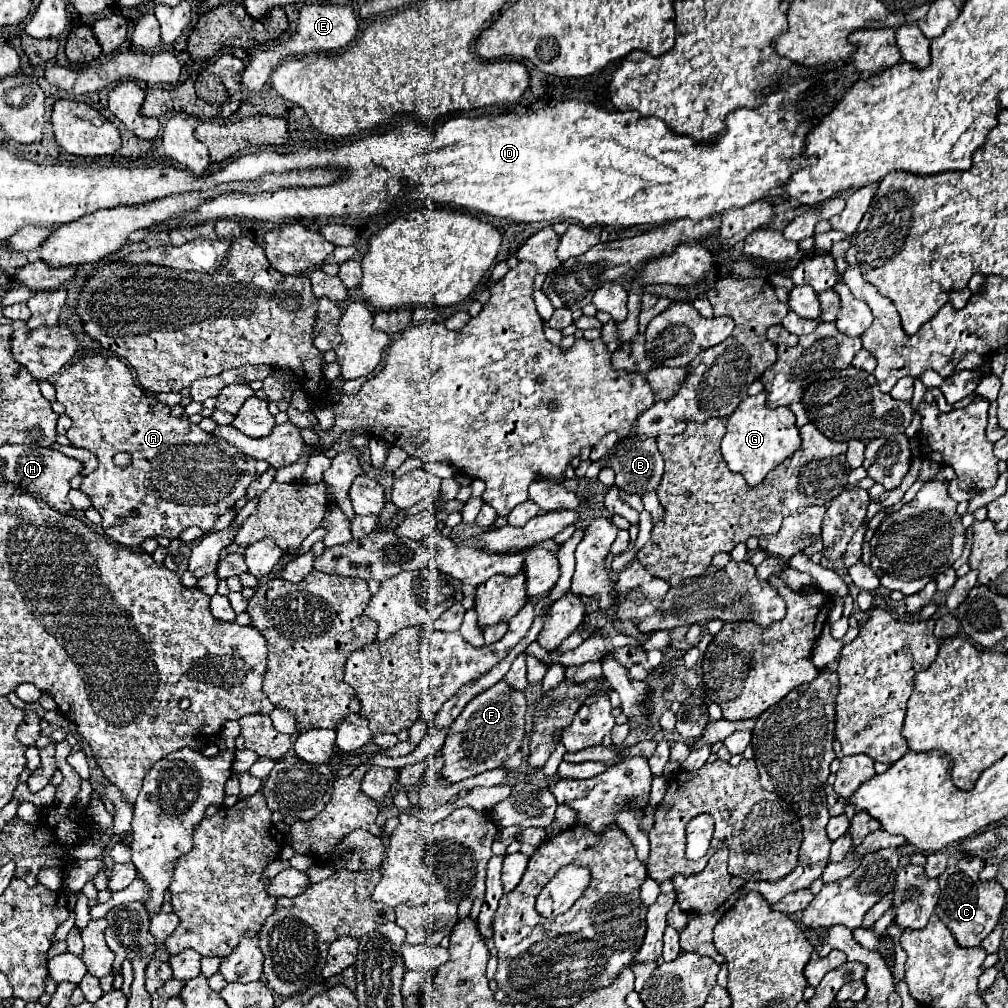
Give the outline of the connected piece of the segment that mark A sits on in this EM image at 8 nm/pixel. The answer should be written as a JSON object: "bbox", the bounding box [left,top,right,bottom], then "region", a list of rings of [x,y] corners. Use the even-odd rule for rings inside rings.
{"bbox":[55,356,269,548],"region":[[[115,356],[79,358],[59,372],[55,390],[57,402],[65,406],[65,414],[73,420],[73,426],[65,434],[69,444],[89,450],[99,460],[97,470],[83,476],[79,490],[89,496],[93,508],[101,514],[105,536],[121,546],[137,548],[145,538],[159,536],[173,540],[189,526],[199,526],[203,532],[209,532],[217,518],[235,506],[235,502],[245,496],[249,484],[269,468],[267,462],[241,454],[233,444],[201,430],[189,418],[171,416],[171,408],[157,398],[147,396],[143,388],[135,384],[129,366]],[[117,452],[129,454],[131,464],[115,466],[113,456]]]}

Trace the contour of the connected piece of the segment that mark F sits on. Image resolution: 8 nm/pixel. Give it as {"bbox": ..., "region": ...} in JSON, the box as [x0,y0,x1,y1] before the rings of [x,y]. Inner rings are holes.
{"bbox":[443,680,525,782],"region":[[[503,680],[477,694],[463,708],[457,722],[447,732],[447,740],[443,746],[443,778],[449,782],[459,782],[481,772],[499,768],[503,760],[507,760],[521,748],[521,742],[525,738],[525,710],[525,694],[517,690],[511,692],[511,686],[507,686],[507,682]]]}

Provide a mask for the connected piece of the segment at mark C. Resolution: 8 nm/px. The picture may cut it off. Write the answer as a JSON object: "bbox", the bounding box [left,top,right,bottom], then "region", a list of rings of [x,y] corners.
{"bbox":[935,858,1005,948],"region":[[[961,858],[957,864],[951,864],[943,876],[939,876],[941,886],[941,900],[935,908],[937,916],[945,926],[955,934],[957,944],[963,948],[979,946],[999,924],[1001,912],[1005,906],[1005,890],[997,882],[981,882],[979,872],[983,868],[983,862],[979,858]]]}

